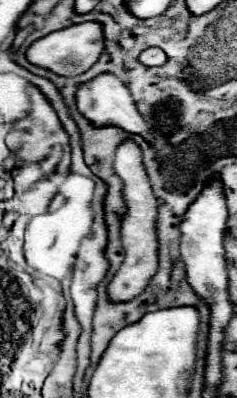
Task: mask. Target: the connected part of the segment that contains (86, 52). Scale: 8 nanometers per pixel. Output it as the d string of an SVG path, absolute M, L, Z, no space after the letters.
M81 22L81 24L73 24L69 28L51 32L49 36L33 42L27 50L27 60L37 66L49 68L61 76L79 76L99 60L103 50L105 50L103 24L101 22Z

